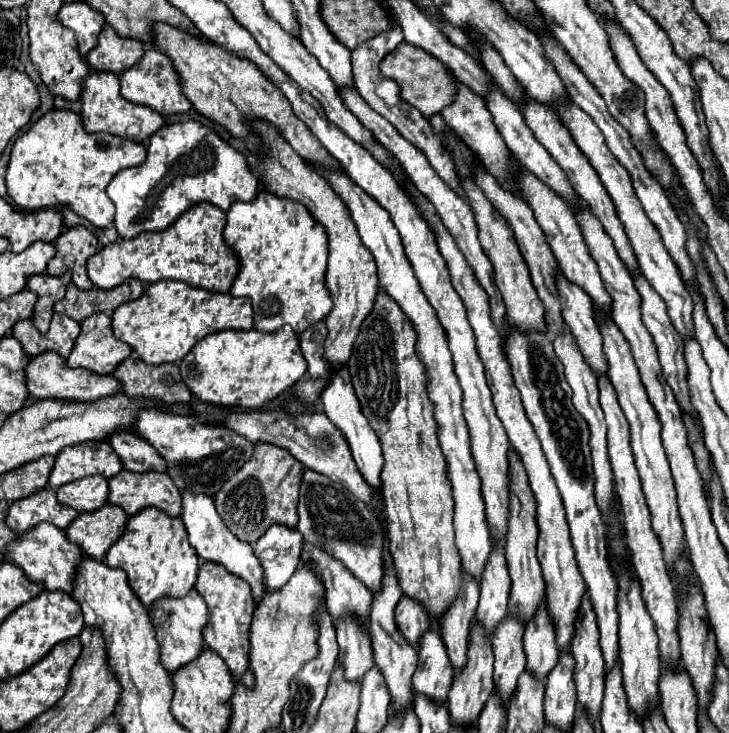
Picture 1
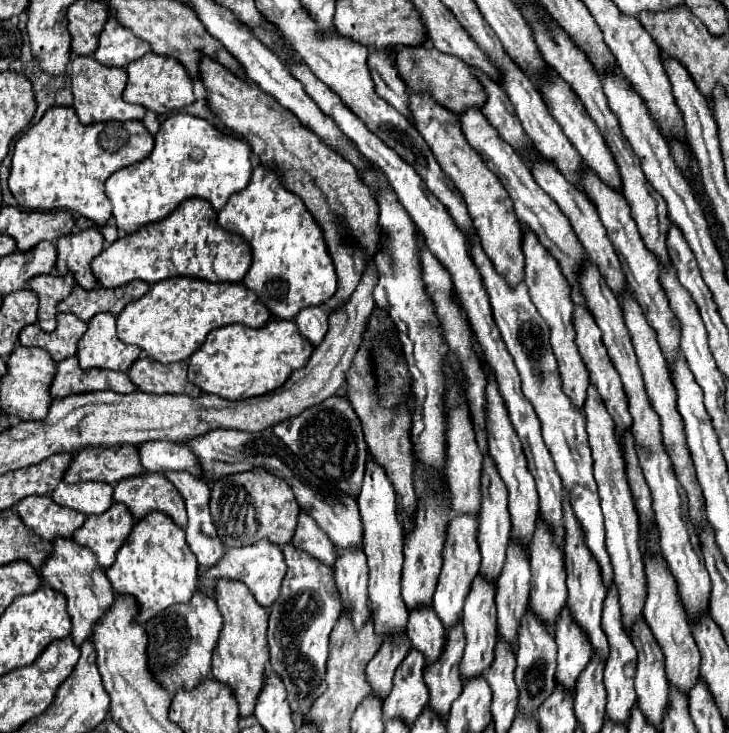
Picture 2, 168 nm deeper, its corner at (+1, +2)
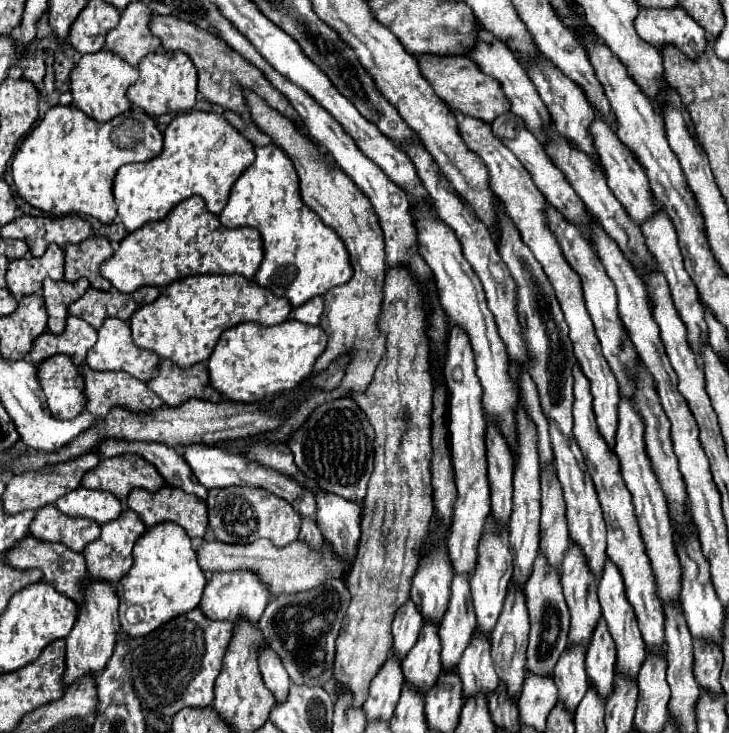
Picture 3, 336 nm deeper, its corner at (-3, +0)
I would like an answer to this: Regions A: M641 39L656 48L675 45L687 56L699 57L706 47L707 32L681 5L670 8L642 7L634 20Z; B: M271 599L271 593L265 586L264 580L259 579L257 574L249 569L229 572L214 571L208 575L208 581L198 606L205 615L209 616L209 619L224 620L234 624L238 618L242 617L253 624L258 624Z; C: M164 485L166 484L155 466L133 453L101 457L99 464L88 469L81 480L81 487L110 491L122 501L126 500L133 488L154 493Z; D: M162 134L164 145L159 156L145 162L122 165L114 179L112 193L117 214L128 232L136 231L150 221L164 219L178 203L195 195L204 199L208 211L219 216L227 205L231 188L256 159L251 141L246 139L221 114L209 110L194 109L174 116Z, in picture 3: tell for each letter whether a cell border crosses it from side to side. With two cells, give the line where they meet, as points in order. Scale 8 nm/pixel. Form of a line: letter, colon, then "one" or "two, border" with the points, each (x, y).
A: one
B: one
C: one
D: one

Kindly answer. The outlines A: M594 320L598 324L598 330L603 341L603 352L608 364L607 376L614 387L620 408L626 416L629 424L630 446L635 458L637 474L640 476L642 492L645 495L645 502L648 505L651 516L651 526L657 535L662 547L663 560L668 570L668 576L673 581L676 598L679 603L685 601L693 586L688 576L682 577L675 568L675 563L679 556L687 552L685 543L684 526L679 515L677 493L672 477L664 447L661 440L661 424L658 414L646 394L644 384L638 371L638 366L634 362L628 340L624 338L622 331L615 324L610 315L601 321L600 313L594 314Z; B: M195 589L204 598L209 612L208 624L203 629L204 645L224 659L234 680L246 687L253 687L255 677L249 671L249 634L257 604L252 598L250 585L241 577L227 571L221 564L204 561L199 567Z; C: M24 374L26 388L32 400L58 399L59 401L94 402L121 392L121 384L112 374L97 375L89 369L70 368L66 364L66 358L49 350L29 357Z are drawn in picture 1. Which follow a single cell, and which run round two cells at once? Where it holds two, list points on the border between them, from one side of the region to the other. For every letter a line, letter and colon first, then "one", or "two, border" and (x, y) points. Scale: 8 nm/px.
A: one
B: one
C: one

